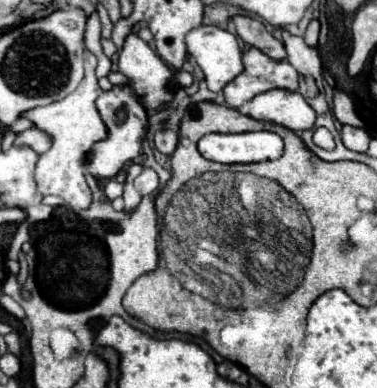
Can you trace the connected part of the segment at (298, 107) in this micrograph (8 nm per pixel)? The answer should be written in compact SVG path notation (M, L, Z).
M264 91L262 95L256 95L248 103L248 115L260 121L272 121L282 127L288 127L292 131L304 131L312 129L316 115L314 109L302 99L298 91Z

